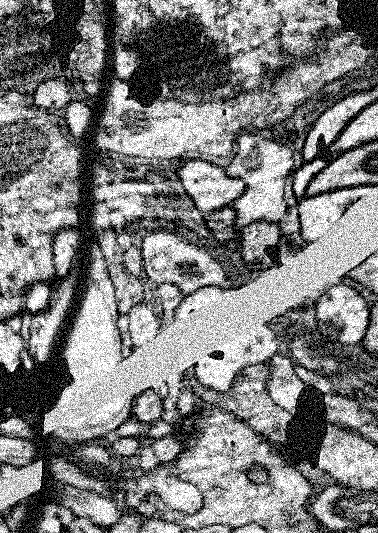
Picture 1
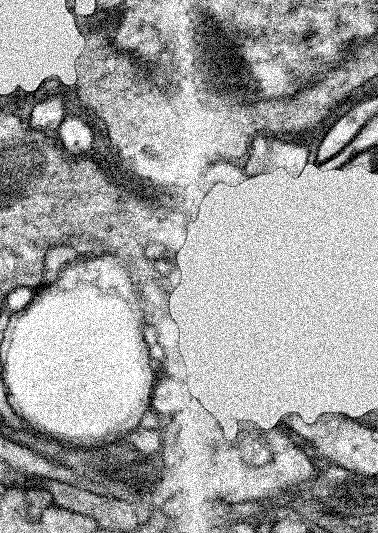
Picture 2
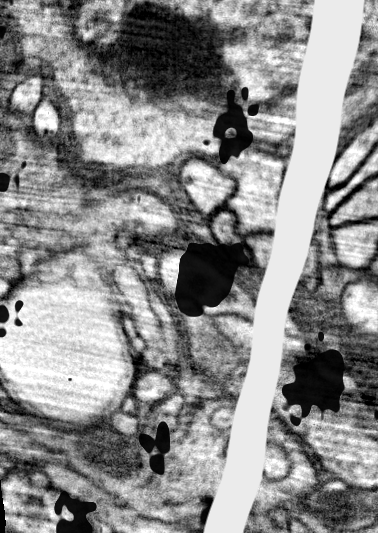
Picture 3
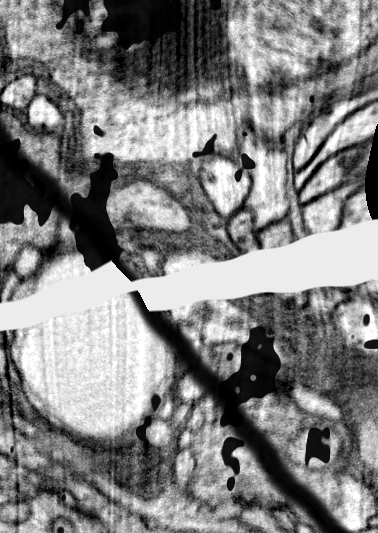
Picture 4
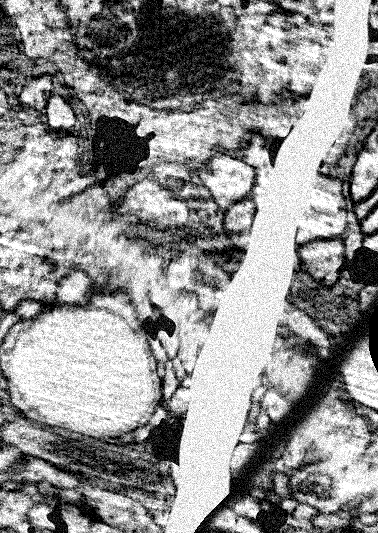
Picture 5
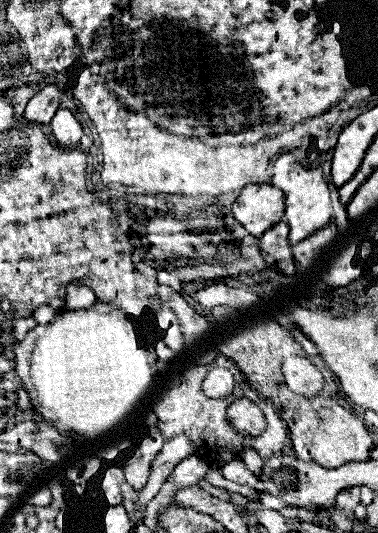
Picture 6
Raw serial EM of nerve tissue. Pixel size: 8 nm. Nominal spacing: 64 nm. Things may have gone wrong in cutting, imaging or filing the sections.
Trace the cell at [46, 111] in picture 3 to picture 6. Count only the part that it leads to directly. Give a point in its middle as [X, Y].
[67, 131]

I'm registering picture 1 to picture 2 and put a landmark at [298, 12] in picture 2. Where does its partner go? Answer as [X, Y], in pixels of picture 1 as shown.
[270, 5]

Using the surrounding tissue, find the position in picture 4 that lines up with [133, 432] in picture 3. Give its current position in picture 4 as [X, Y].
[169, 443]

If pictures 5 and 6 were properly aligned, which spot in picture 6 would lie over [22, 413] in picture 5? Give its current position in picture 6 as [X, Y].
[40, 420]

